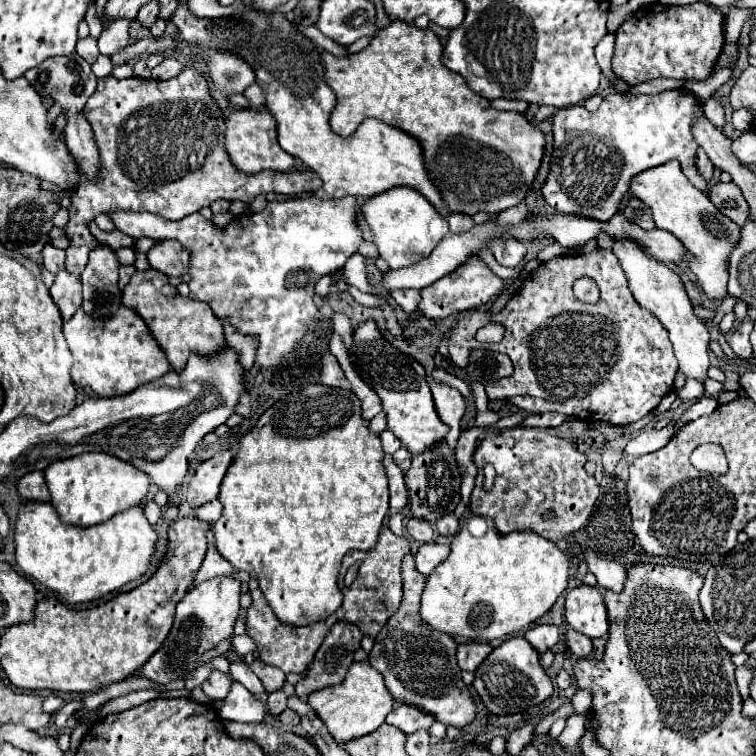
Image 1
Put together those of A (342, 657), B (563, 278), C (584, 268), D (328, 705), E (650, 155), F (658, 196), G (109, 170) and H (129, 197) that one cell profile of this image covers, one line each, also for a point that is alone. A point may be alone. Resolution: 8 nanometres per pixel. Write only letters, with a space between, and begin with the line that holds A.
A
B C
D
E
F
G H

